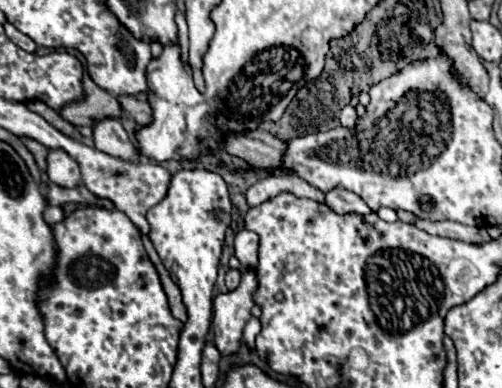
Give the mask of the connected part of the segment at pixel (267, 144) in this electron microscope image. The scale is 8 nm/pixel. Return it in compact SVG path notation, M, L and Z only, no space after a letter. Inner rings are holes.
M258 128L240 136L228 136L224 150L244 158L252 166L270 166L270 170L274 170L274 166L282 162L282 154L286 154L286 142Z

